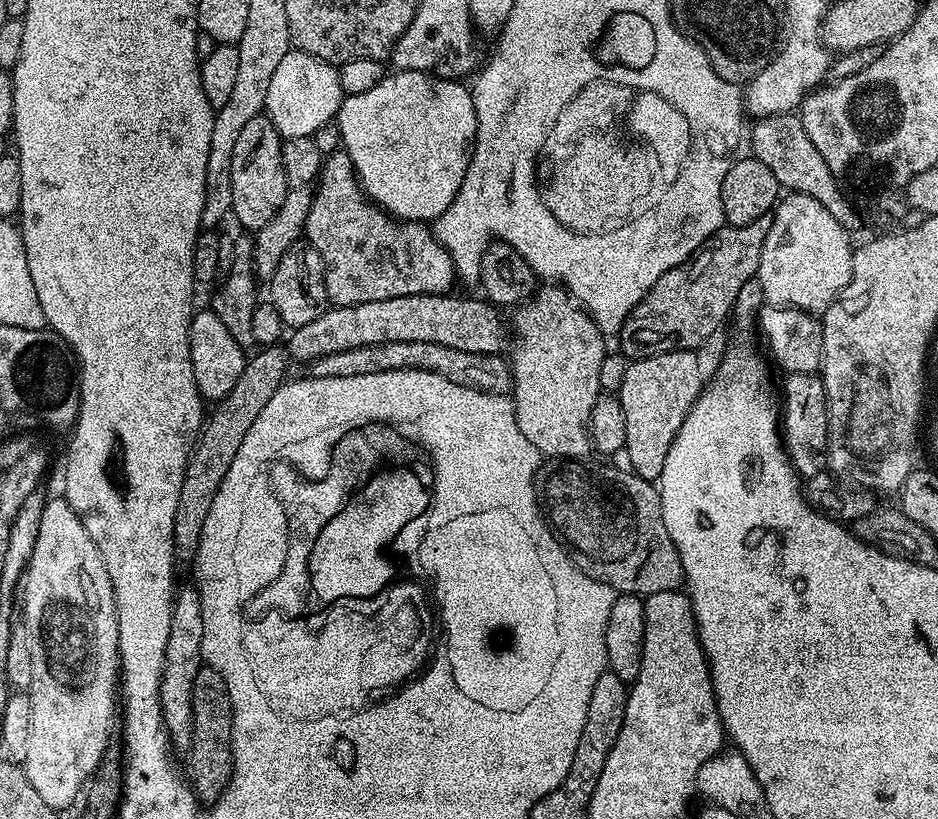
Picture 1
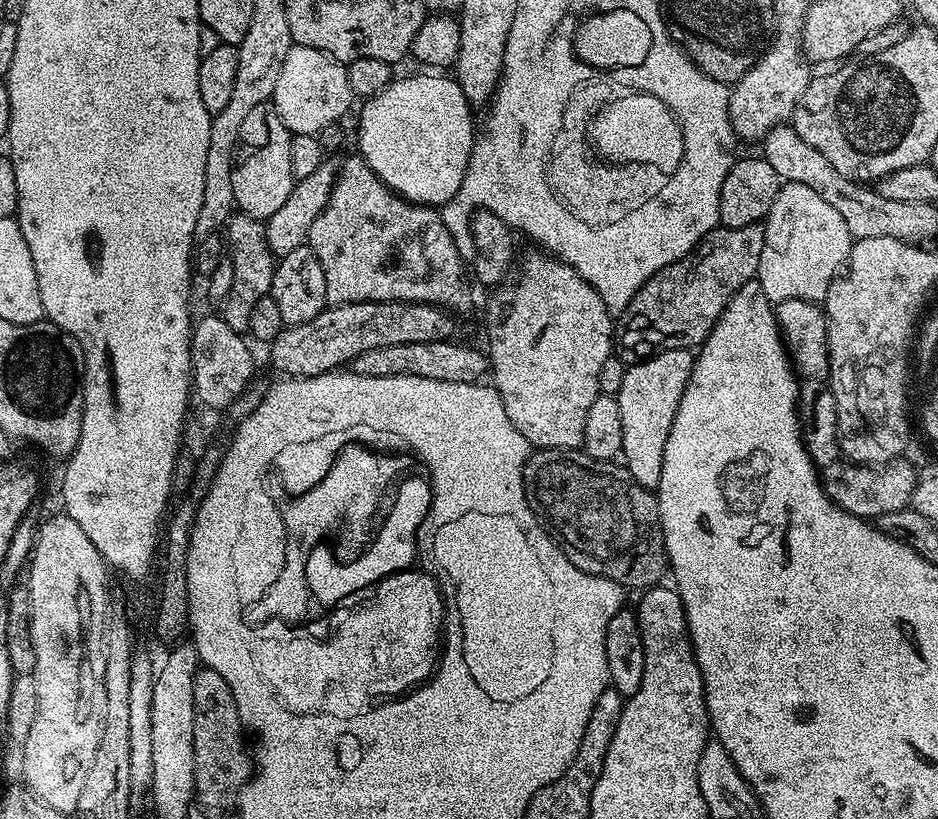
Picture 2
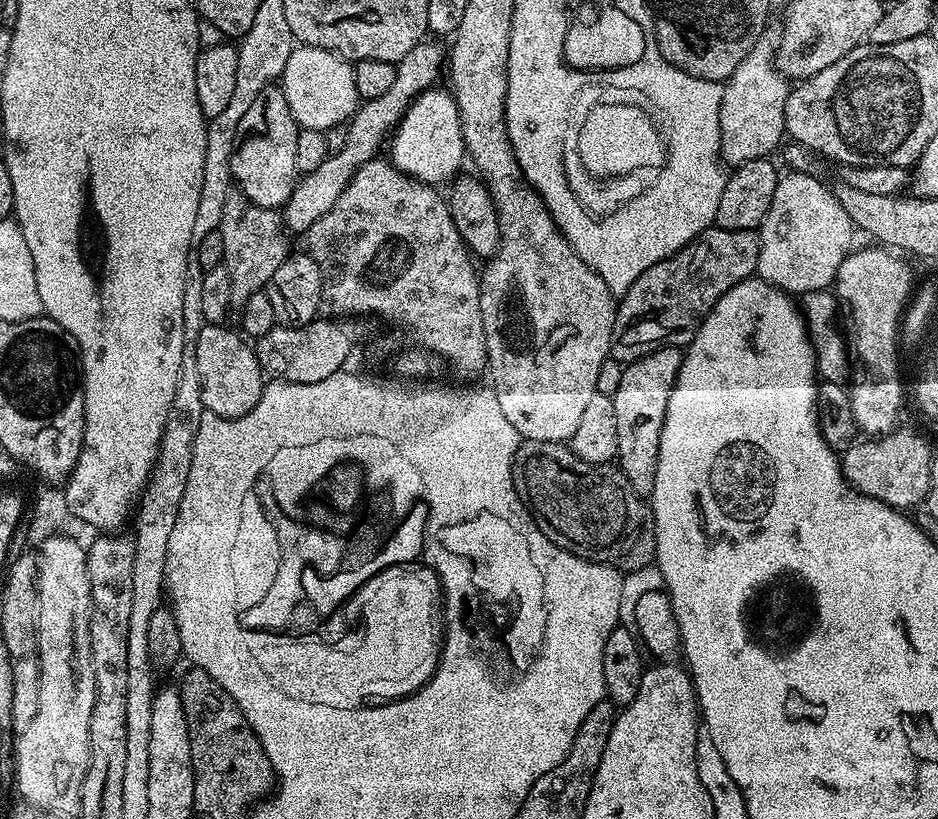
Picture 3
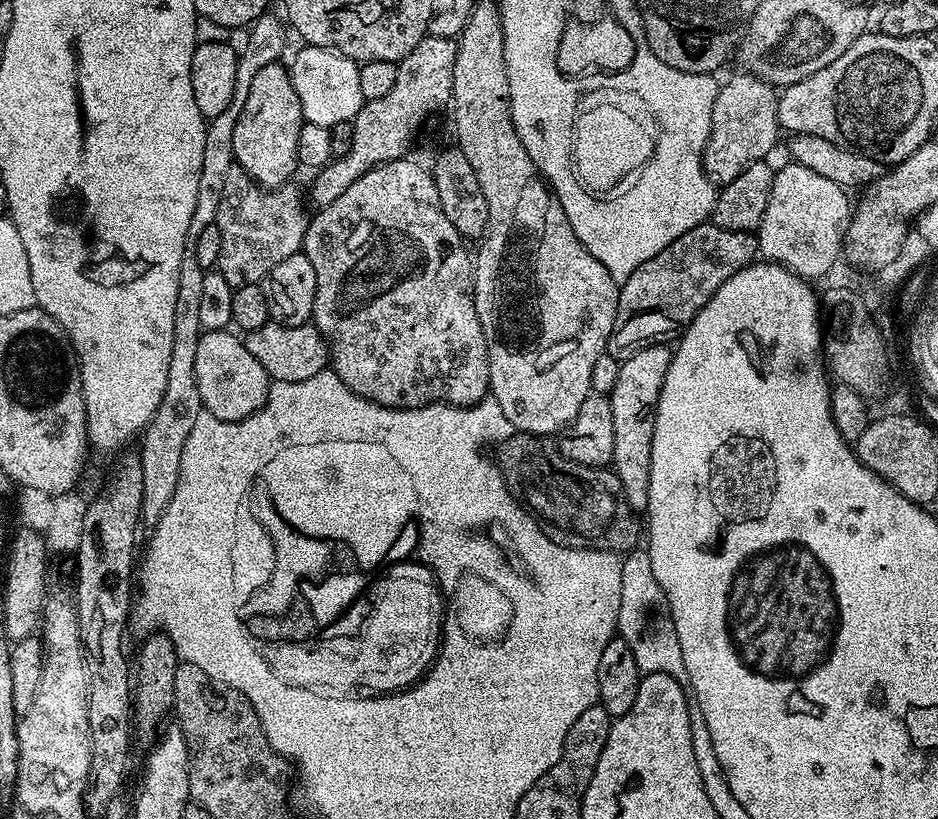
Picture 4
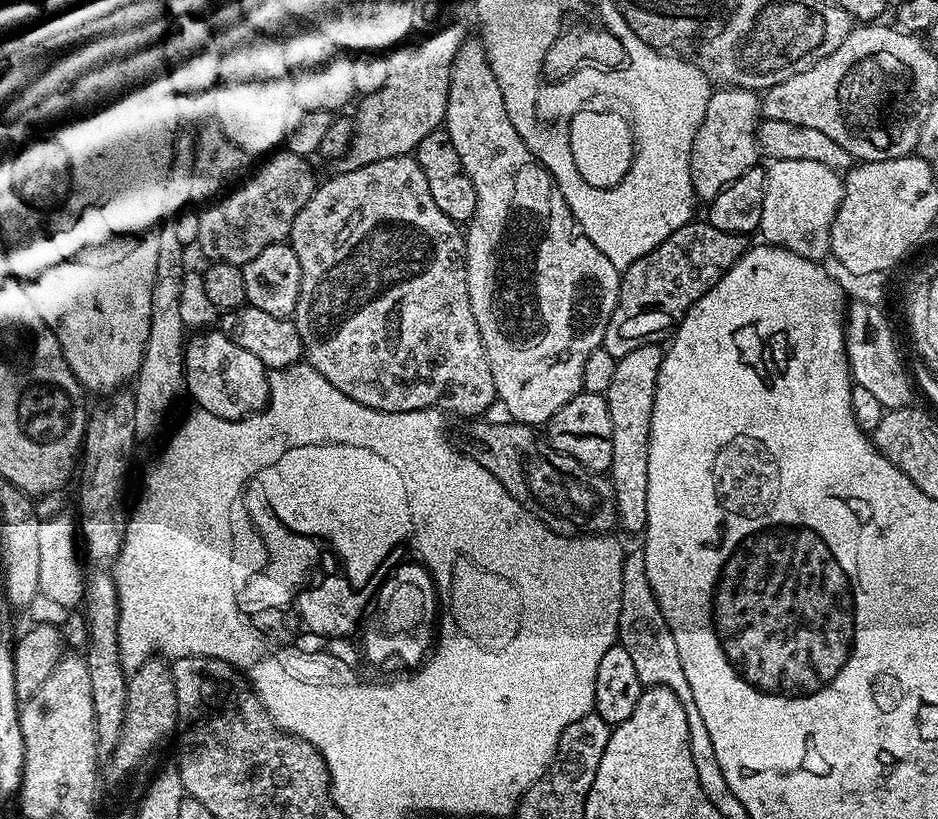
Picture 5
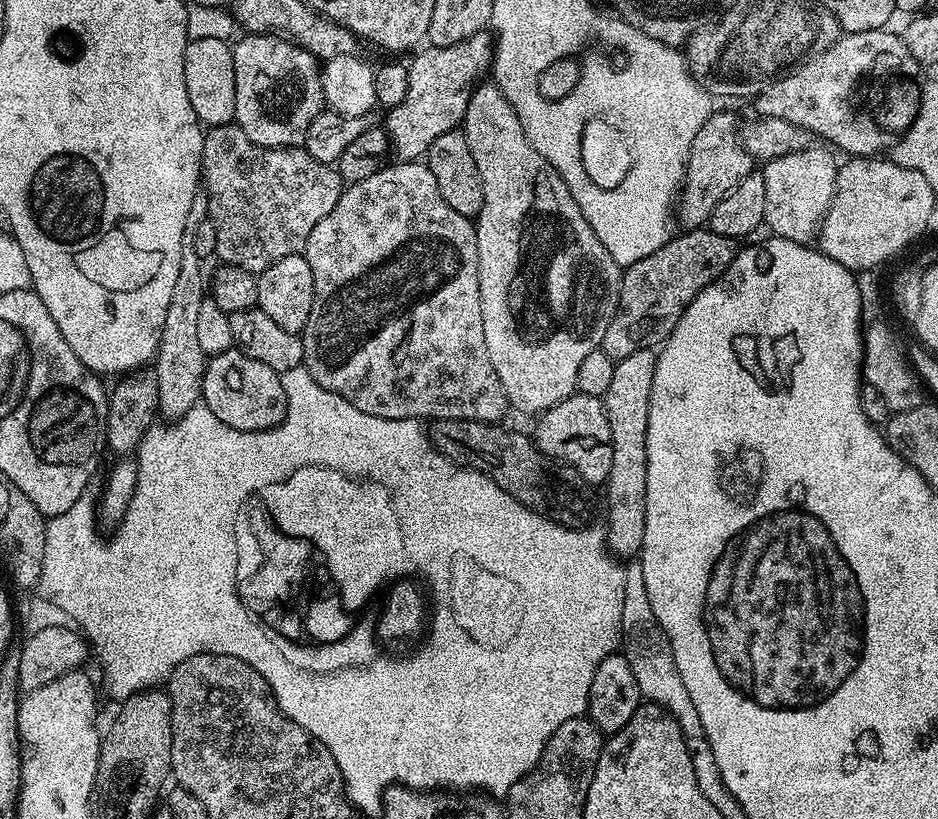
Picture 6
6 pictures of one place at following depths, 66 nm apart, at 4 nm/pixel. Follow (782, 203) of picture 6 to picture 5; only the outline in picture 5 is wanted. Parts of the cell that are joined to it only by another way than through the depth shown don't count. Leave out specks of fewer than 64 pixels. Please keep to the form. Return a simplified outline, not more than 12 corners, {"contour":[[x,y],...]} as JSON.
{"contour":[[823,157],[763,165],[762,232],[825,247],[838,170]]}

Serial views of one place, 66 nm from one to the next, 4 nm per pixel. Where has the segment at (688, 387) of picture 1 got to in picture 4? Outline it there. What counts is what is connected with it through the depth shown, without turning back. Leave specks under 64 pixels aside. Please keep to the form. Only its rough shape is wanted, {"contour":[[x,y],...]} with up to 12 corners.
{"contour":[[673,349],[621,363],[611,471],[628,507],[650,494],[654,418]]}

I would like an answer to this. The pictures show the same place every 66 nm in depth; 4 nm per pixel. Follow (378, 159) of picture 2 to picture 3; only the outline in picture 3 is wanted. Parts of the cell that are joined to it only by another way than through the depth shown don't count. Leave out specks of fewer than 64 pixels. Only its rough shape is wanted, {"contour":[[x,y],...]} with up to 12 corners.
{"contour":[[451,91],[421,92],[391,133],[390,163],[440,186],[466,160]]}

